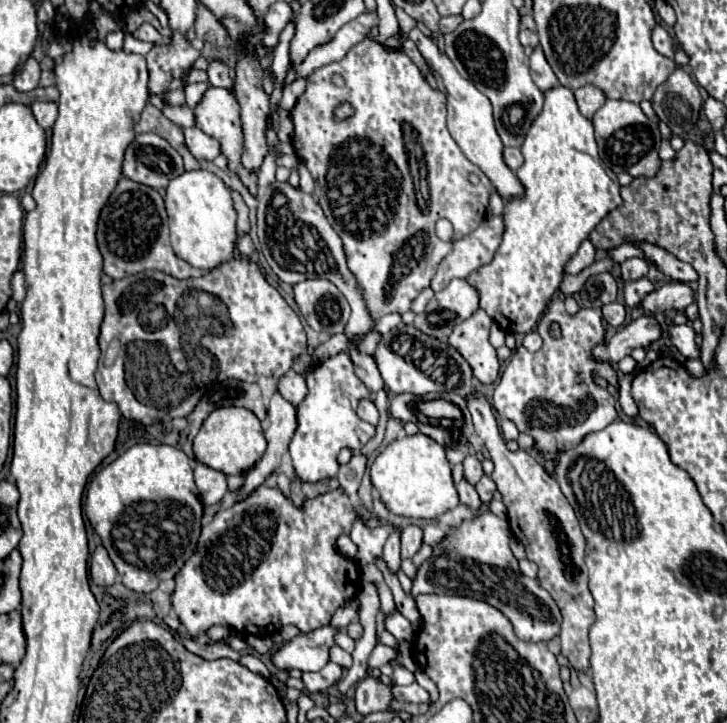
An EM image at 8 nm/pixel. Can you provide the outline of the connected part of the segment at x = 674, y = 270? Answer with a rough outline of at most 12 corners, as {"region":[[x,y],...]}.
{"region":[[636,243],[664,275],[682,281],[698,281],[692,265],[678,261],[664,249]]}

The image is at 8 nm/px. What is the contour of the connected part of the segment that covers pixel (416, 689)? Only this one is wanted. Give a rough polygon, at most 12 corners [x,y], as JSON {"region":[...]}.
{"region":[[418,683],[408,687],[392,685],[392,695],[398,701],[426,703],[428,691]]}

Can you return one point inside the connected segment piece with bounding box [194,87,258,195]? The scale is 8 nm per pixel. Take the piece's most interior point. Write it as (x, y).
(218, 114)

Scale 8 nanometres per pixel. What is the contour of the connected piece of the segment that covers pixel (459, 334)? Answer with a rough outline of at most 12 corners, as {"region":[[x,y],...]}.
{"region":[[476,309],[448,339],[474,377],[492,385],[500,371],[488,341],[494,321]]}

